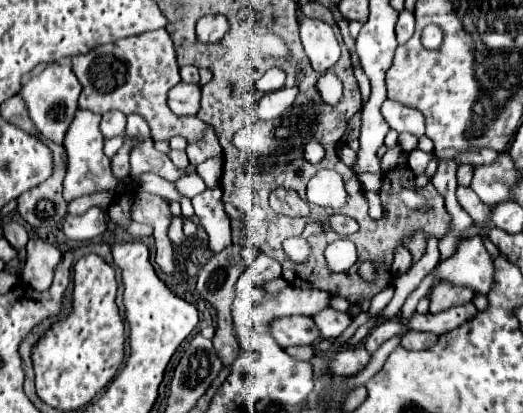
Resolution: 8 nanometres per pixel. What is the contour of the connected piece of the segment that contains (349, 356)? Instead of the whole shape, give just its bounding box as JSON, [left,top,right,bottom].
[330,347,372,375]

